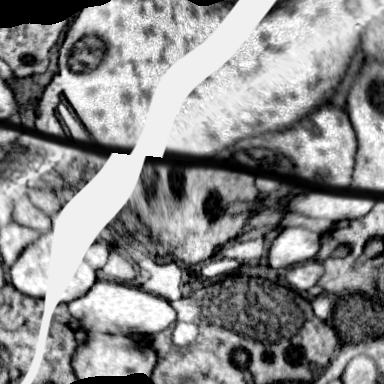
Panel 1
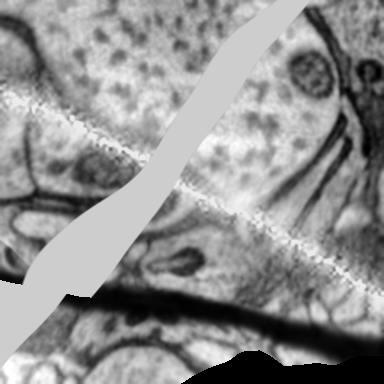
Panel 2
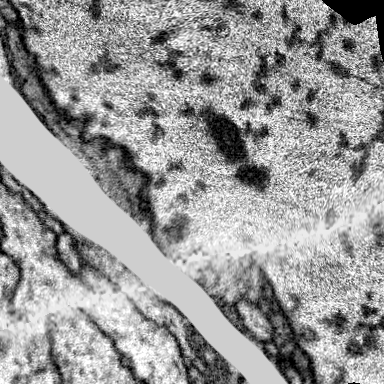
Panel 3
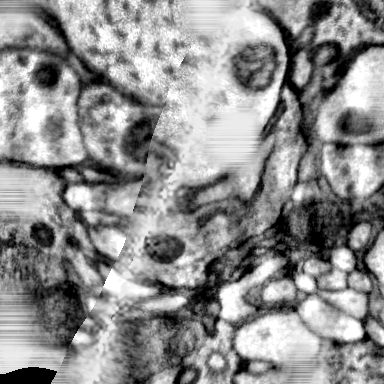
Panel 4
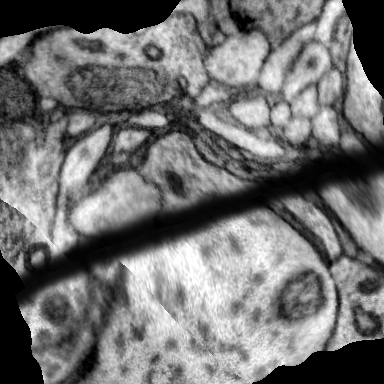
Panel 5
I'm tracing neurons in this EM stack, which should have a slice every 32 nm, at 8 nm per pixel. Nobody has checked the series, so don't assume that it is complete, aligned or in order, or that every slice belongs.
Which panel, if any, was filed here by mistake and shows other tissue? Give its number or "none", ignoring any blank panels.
3

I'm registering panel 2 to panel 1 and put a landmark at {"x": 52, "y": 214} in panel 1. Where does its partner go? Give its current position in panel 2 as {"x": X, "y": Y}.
{"x": 329, "y": 306}

